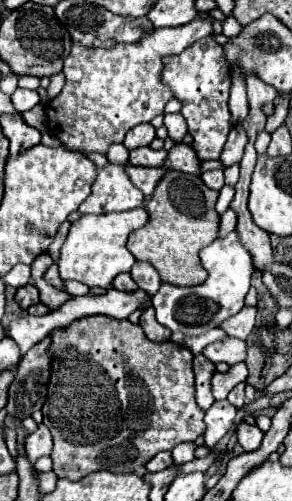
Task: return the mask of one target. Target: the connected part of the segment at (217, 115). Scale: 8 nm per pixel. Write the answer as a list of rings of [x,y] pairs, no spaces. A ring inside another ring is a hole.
[[[212,38],[194,42],[190,48],[176,56],[162,58],[162,84],[166,84],[174,98],[182,104],[180,114],[188,124],[188,132],[194,138],[192,148],[200,160],[218,160],[226,144],[226,136],[232,130],[232,116],[228,110],[230,92],[230,66],[224,48]]]

